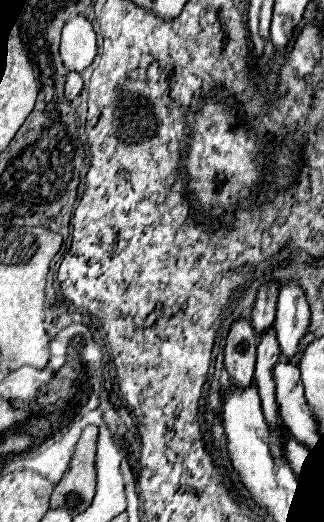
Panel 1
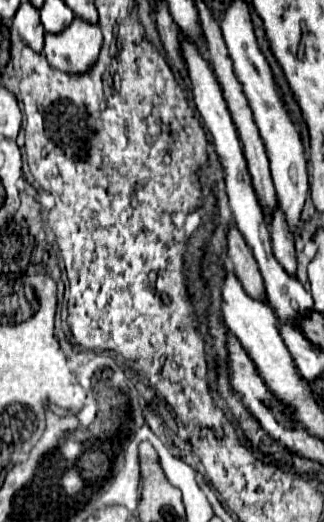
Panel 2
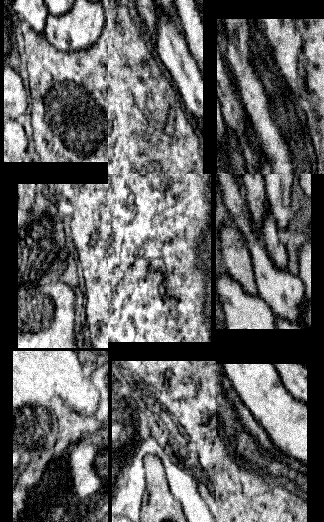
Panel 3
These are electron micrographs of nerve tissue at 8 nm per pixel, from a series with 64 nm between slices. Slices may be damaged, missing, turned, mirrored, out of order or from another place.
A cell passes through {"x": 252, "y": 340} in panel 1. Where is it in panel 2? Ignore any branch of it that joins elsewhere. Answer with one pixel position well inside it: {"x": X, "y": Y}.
{"x": 246, "y": 267}

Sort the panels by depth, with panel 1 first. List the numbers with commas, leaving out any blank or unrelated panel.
1, 3, 2

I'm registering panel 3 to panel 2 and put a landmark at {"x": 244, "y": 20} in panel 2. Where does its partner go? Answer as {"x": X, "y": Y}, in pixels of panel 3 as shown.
{"x": 244, "y": 39}

